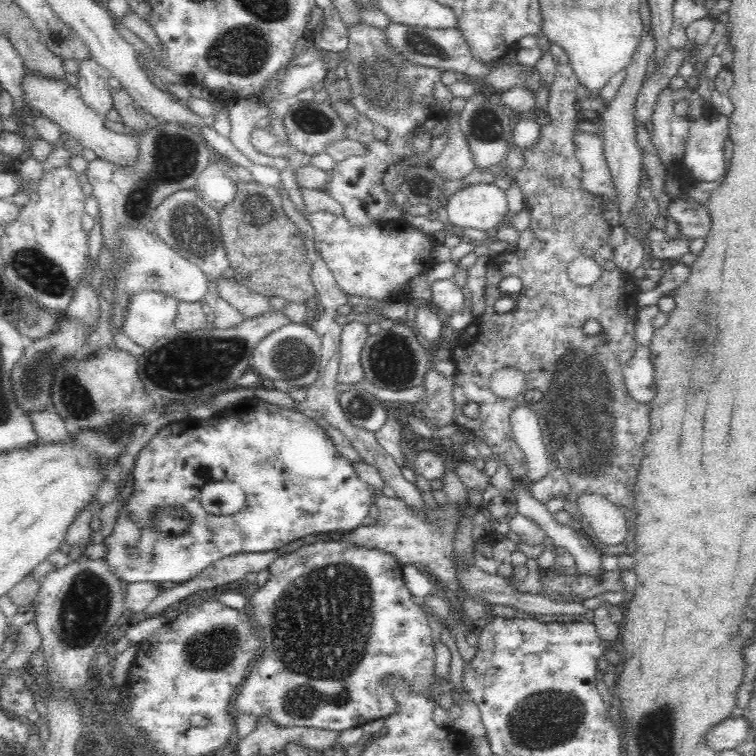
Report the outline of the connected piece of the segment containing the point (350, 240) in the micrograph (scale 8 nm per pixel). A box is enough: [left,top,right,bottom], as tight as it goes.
[308,211,433,302]

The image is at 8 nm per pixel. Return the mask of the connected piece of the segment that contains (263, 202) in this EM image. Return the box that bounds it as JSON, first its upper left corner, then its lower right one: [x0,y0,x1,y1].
[219,181,318,304]

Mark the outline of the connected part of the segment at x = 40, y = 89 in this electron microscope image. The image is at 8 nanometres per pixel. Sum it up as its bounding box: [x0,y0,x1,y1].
[23,73,140,168]

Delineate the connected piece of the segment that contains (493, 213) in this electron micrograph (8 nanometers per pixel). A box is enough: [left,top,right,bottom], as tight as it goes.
[445,183,508,230]

